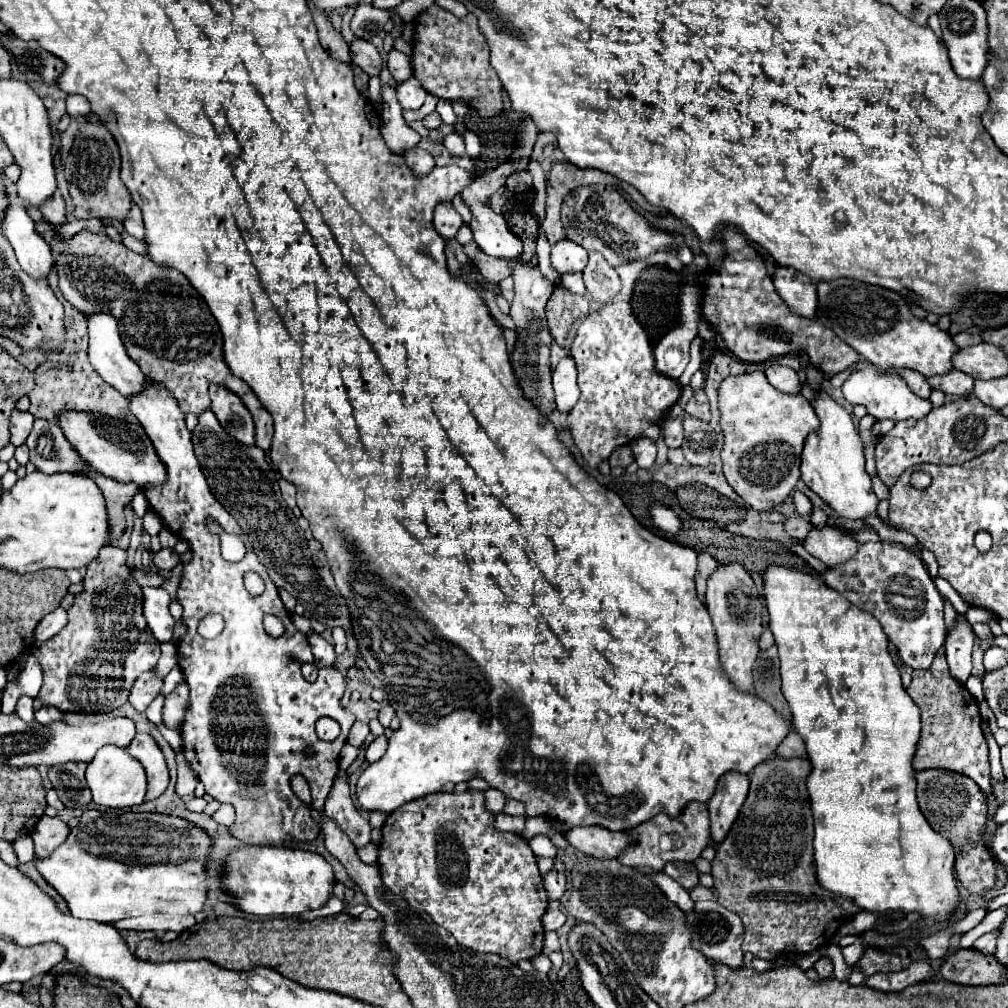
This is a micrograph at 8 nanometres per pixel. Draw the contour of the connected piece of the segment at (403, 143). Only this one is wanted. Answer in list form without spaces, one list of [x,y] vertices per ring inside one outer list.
[[[383,88],[383,106],[381,106],[381,134],[387,144],[387,148],[397,154],[405,156],[405,150],[411,150],[419,144],[421,136],[407,126],[407,122],[401,116],[401,106],[395,98],[393,88]]]

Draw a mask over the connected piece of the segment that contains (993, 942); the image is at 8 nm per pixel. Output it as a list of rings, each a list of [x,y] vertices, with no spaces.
[[[993,930],[993,932],[985,934],[985,936],[981,936],[981,938],[975,942],[973,948],[975,948],[975,950],[981,950],[983,954],[993,954],[993,952],[995,952],[995,946],[997,946],[999,934],[1001,934],[1001,930]]]

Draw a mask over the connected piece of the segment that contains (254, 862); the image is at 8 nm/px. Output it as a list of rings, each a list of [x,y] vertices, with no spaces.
[[[245,846],[229,854],[223,888],[237,900],[235,904],[255,916],[297,916],[327,904],[333,894],[333,866],[317,852],[285,846]]]

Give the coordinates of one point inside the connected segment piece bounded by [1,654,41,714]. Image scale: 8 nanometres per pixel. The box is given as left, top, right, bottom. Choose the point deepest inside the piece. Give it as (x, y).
(28, 683)

